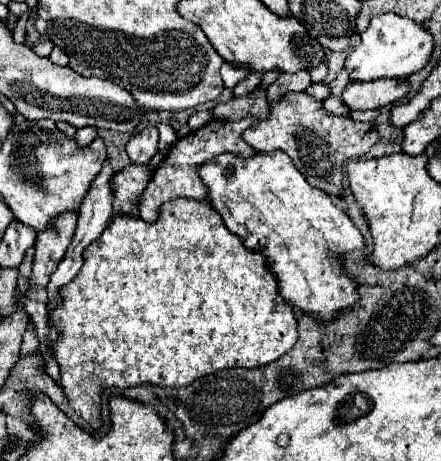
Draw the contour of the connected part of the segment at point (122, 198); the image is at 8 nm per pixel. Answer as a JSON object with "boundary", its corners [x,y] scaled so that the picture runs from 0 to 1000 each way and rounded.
{"boundary":[[[290,358],[259,380],[254,410],[259,410],[263,458],[272,462],[299,458],[304,432],[313,432],[313,423],[322,419],[322,406],[331,406],[340,375],[345,371],[331,358]]]}

